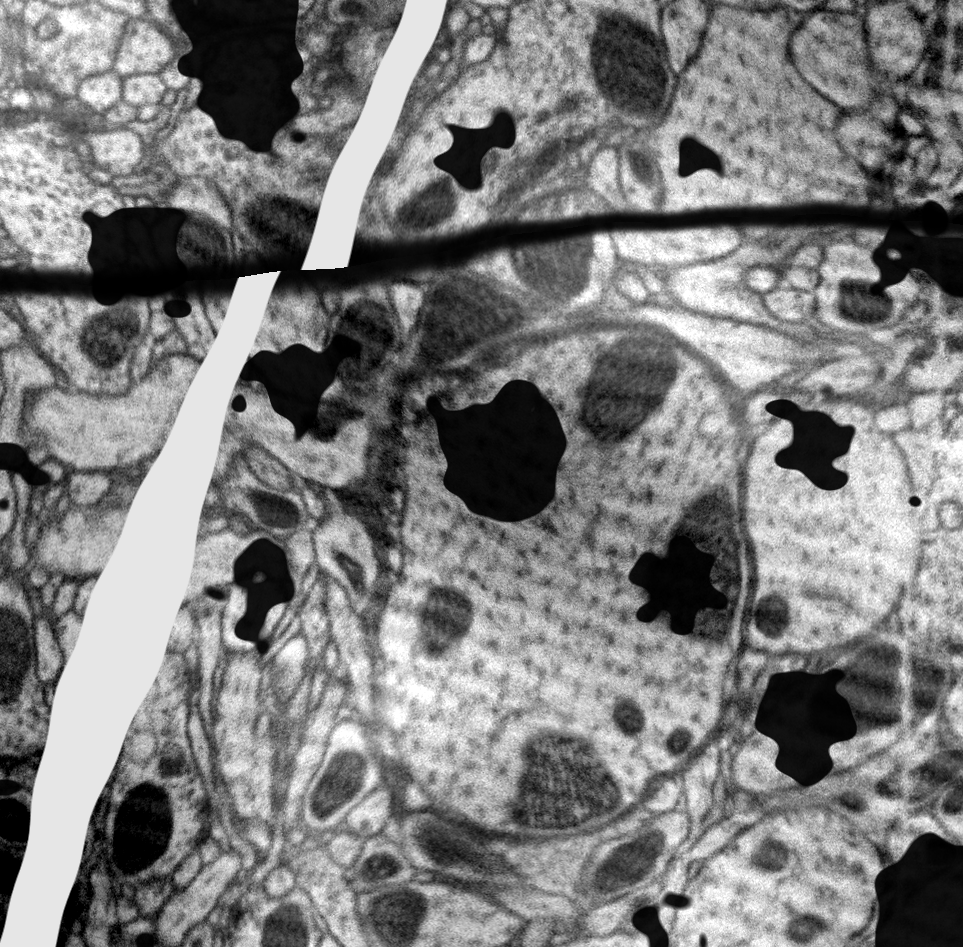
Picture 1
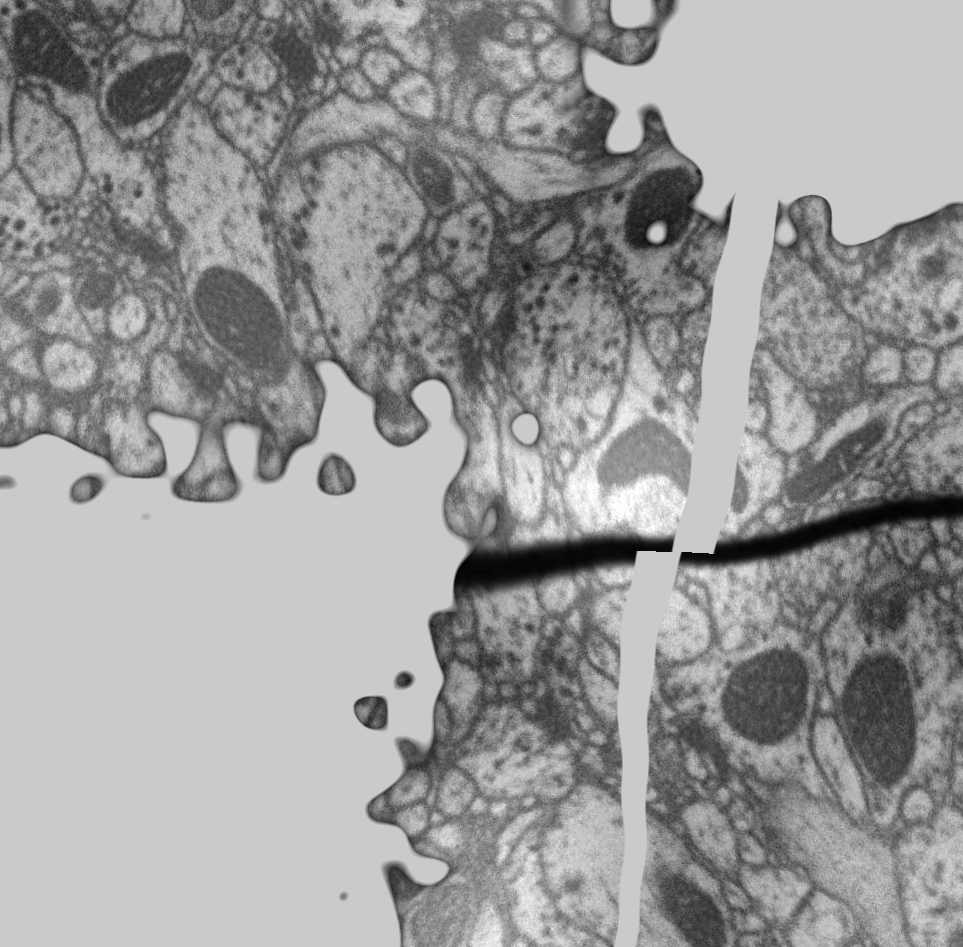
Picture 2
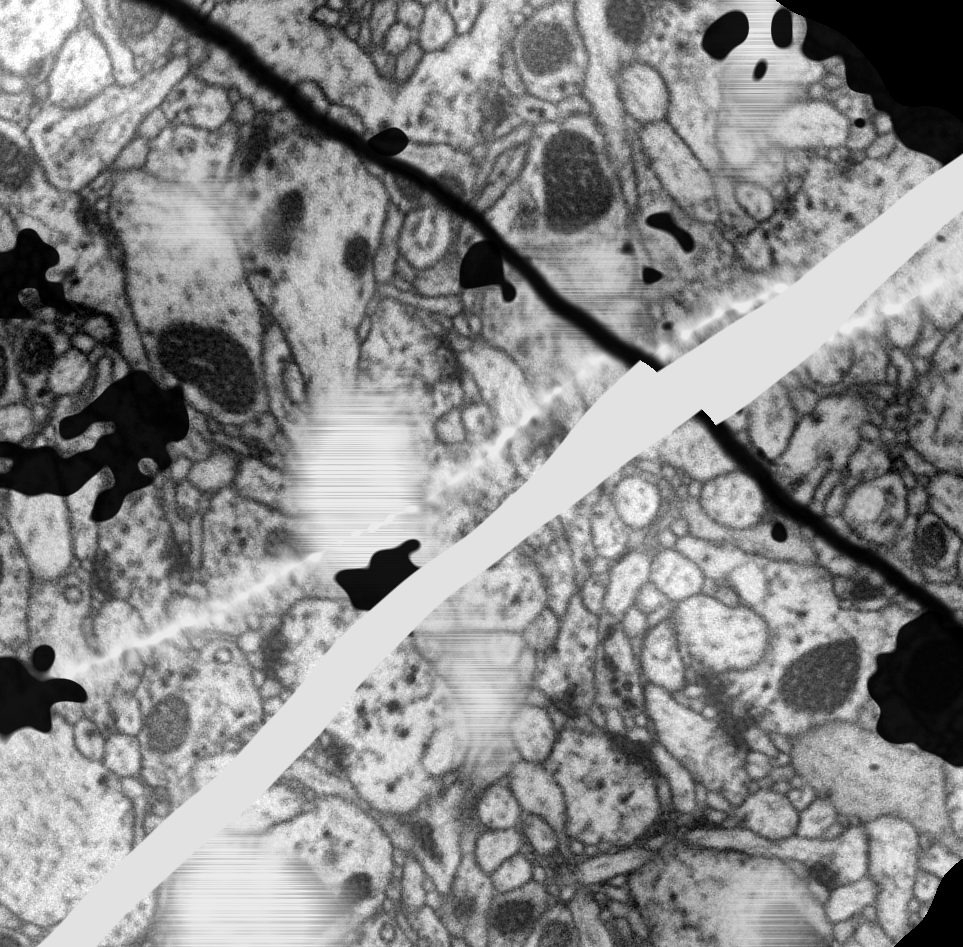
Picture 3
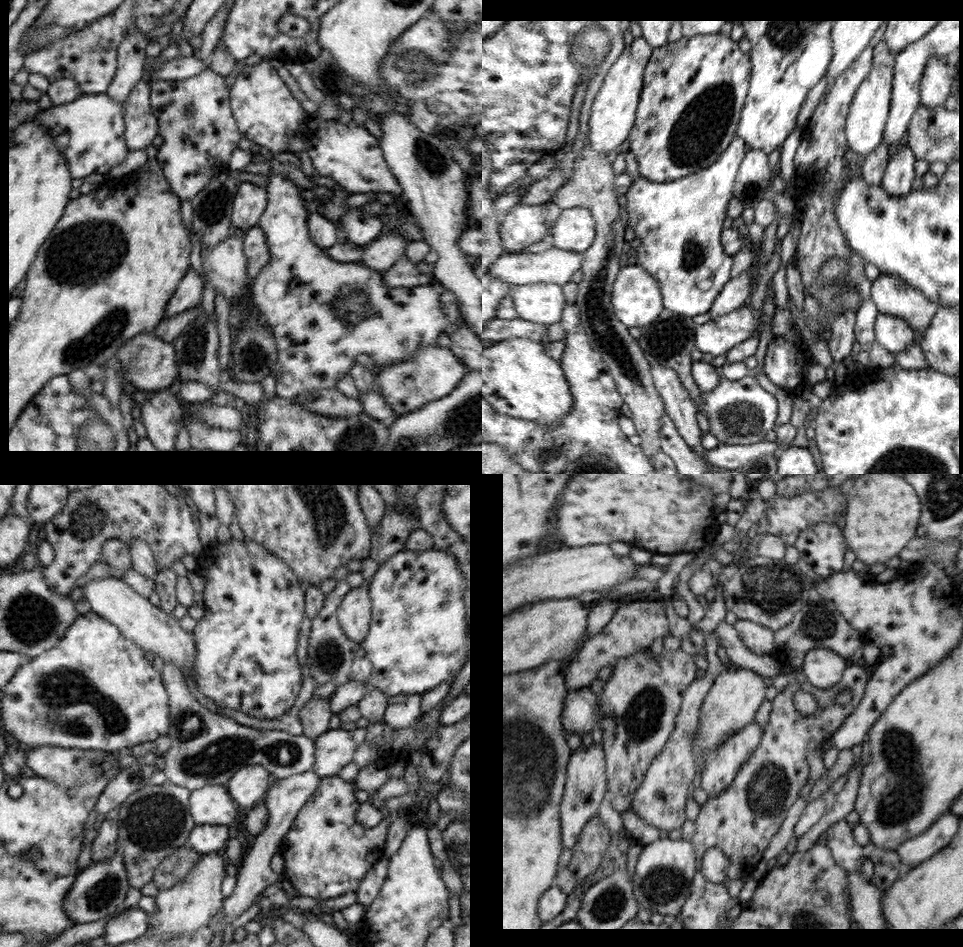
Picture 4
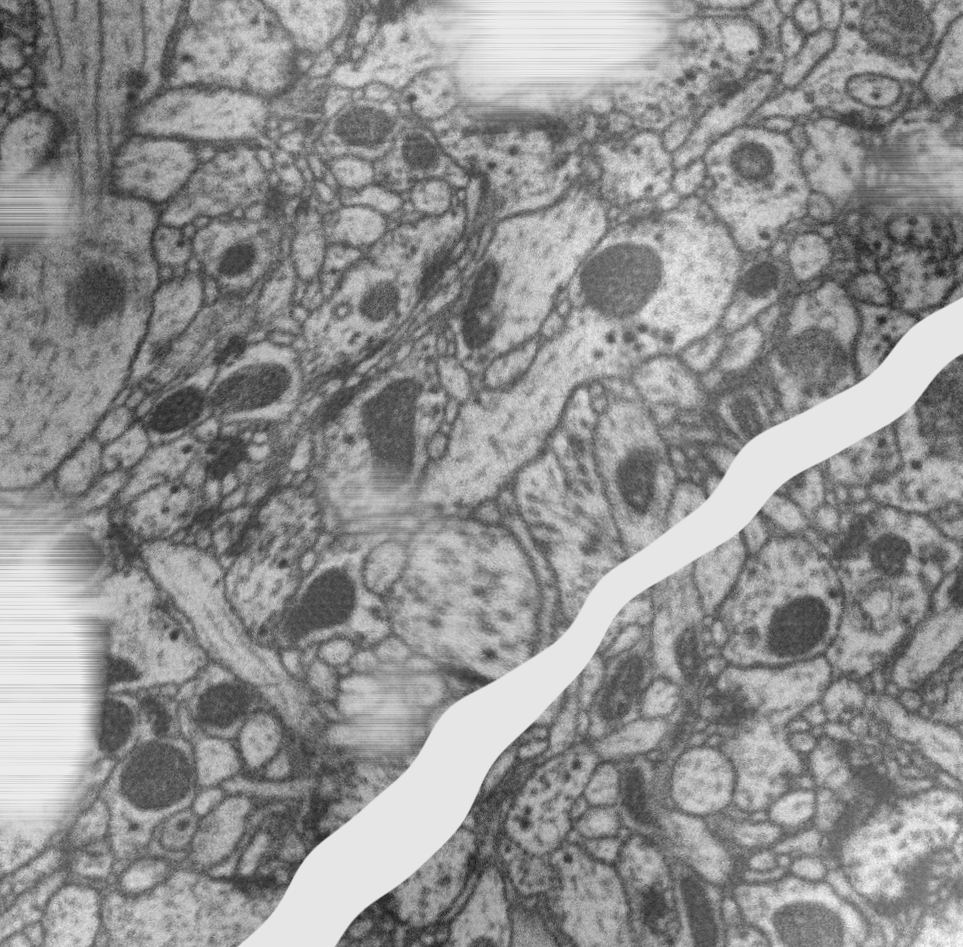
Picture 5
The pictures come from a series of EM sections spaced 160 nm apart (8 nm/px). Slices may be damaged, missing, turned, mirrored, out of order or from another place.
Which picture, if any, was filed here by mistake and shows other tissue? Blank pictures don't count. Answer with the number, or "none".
1

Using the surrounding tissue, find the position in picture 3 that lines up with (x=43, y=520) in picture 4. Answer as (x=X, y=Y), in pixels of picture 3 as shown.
(x=142, y=775)

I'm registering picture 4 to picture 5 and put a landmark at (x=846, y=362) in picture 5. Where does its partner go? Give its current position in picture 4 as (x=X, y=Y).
(x=280, y=304)

